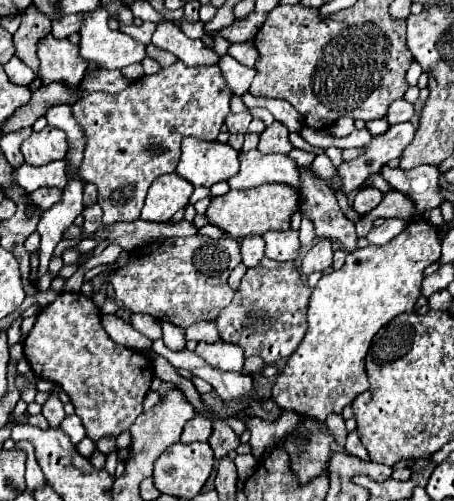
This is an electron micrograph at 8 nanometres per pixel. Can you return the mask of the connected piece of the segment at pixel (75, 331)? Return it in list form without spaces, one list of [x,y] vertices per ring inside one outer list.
[[[61,292],[47,308],[39,312],[35,326],[23,342],[23,354],[37,378],[51,380],[69,394],[71,404],[75,406],[75,414],[83,420],[87,438],[93,442],[105,436],[117,438],[121,432],[129,430],[135,418],[143,412],[143,398],[149,392],[153,380],[149,356],[113,342],[101,326],[101,312],[97,304],[81,292]]]

